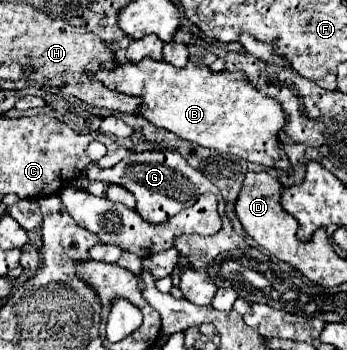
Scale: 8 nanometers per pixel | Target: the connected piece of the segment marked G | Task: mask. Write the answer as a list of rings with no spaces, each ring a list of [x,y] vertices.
[[[146,151],[146,153],[130,153],[130,157],[122,159],[110,169],[102,169],[96,161],[92,161],[84,173],[94,179],[94,181],[104,181],[104,183],[114,183],[126,187],[134,197],[136,197],[136,207],[138,213],[148,221],[148,223],[164,223],[172,215],[180,213],[182,209],[190,207],[190,199],[198,199],[200,193],[216,193],[218,189],[194,167],[186,163],[186,159],[176,153],[176,151]]]

